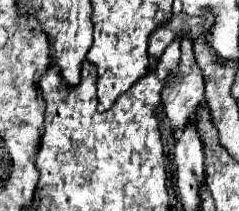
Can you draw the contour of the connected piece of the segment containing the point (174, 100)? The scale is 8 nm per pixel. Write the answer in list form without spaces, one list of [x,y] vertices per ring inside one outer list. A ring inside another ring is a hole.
[[[187,34],[181,40],[181,62],[173,72],[171,84],[163,90],[165,114],[171,120],[173,128],[185,126],[195,116],[195,106],[205,98],[205,78],[195,60],[195,42]]]

